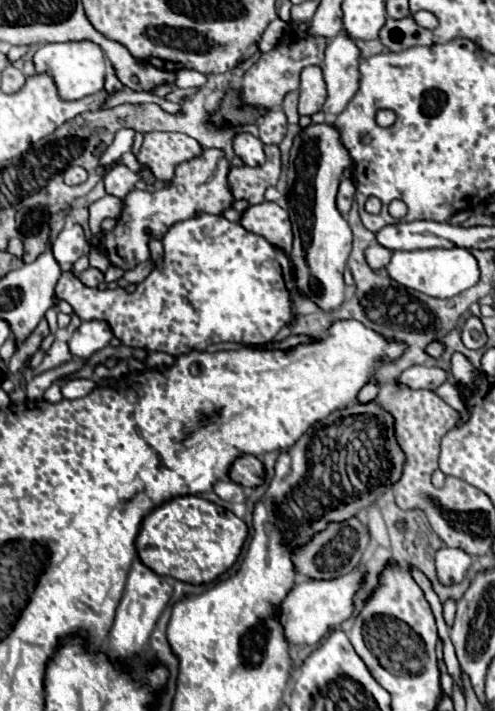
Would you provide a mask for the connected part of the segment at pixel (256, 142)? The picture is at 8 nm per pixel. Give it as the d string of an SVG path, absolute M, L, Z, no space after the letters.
M237 134L235 138L235 152L247 166L261 166L265 162L263 142L251 134Z

